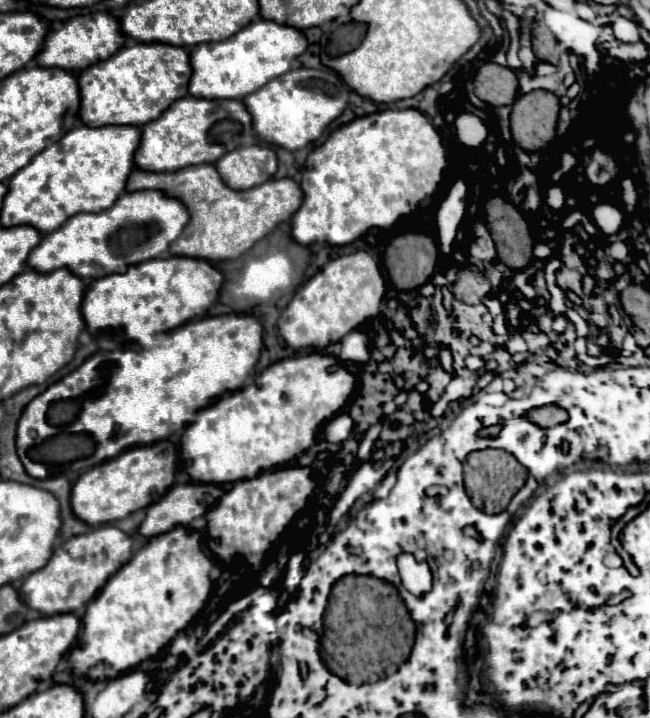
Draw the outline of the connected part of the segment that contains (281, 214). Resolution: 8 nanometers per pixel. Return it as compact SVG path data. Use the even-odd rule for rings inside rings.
M213 163L183 167L175 173L135 169L133 177L129 177L127 191L139 191L139 189L161 189L167 195L185 201L191 213L191 221L183 229L181 237L171 245L171 253L183 257L201 257L211 263L223 259L237 259L239 255L249 251L259 239L271 233L279 223L289 221L297 213L303 201L301 185L291 177L269 179L267 183L257 185L253 189L235 191L223 183Z

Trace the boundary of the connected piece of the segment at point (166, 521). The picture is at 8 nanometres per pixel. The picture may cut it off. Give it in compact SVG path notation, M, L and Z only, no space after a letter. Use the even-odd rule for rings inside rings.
M213 483L175 485L159 503L147 509L147 517L139 525L145 537L165 533L173 527L187 527L193 519L205 515L223 497L223 489Z

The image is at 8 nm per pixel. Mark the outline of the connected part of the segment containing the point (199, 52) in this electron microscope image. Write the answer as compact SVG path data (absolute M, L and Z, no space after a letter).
M255 19L233 37L217 43L201 43L191 49L193 77L189 93L205 99L243 99L271 79L287 73L291 61L307 51L303 31L267 19Z

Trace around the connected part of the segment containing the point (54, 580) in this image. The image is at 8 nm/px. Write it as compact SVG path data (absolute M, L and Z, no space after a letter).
M101 525L91 529L89 533L75 535L55 547L49 565L31 573L27 581L21 583L21 599L27 601L29 607L39 609L45 615L77 613L79 617L83 617L89 601L101 591L105 581L121 565L125 565L125 561L131 559L131 545L131 535L115 525Z

